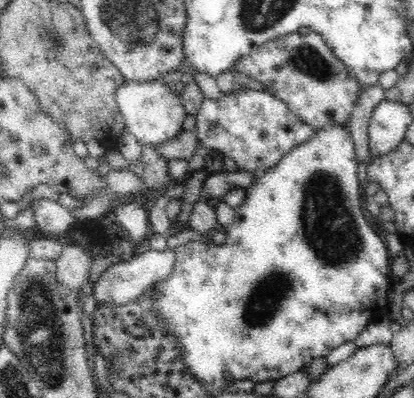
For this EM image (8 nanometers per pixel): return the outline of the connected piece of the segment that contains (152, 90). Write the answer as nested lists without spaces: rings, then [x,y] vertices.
[[[126,80],[116,89],[117,106],[127,122],[127,130],[131,132],[141,145],[157,150],[167,141],[175,139],[183,131],[183,120],[188,113],[182,104],[181,98],[173,93],[161,80],[151,83],[138,84]]]

